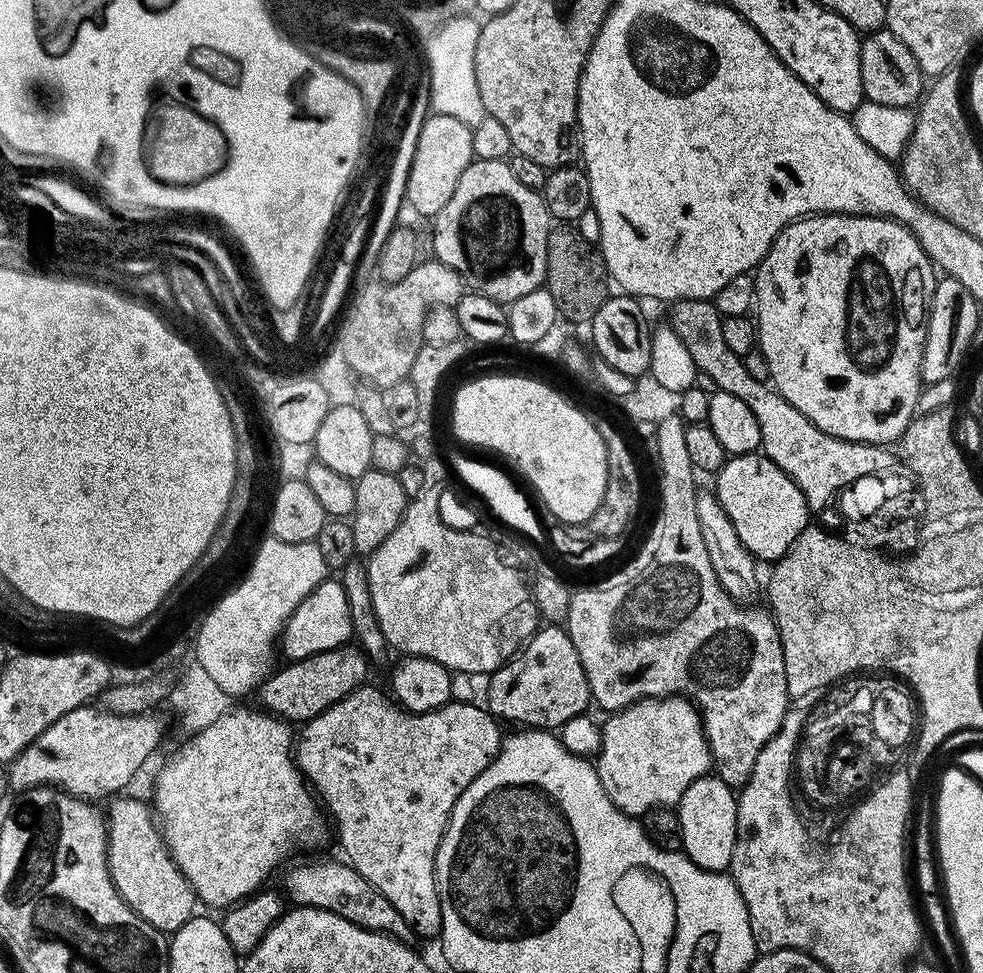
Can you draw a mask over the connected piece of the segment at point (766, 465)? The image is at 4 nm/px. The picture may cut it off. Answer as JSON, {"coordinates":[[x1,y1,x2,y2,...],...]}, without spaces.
{"coordinates":[[749,454,725,459,724,467,715,473,714,480,716,480,714,491,722,510,726,510,734,530,738,530,738,538,757,561,775,562,779,560,798,538,798,534,802,534,802,530,809,527,808,499,802,494,800,487,777,464,763,454]]}

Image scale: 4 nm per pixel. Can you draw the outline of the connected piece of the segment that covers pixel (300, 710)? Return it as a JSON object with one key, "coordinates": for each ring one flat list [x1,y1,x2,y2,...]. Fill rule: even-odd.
{"coordinates":[[345,646,319,652,310,658,293,660,283,666,285,668,277,667,272,675,259,685,258,693,260,692,260,700,264,703,261,705,285,722,307,722,349,696,354,689,361,687,367,681,364,679,368,676,370,661,359,647]]}

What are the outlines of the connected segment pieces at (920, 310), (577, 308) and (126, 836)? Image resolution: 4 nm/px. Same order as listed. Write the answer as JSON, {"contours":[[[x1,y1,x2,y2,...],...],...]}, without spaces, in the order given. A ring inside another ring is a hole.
{"contours":[[[817,214,805,216,788,225,778,234,764,259,754,272,756,298,754,301,754,323,758,333,758,351,768,363,771,387,779,392,798,414,810,418,818,430,830,434,839,440,849,440,859,444,878,444,888,446,899,441,908,425,917,415,916,403,920,400,920,367,924,357,924,339,928,333,926,321,930,307,930,297,936,288,938,279,934,265,928,259,924,248,916,240,909,228,903,228,896,220,887,216,837,216,835,214]],[[576,226,549,227,544,284,553,295,559,315,564,320,592,321,594,314,598,314,610,295,610,277,608,267,604,265,604,256,596,244,582,238,579,227]],[[116,798,116,800,112,804,112,809,107,809,106,812,106,823,108,825,108,869,110,870,110,874,112,875,112,881,114,882,116,889,118,890,120,897,132,907,132,909,137,912,141,918,143,918,146,922,150,922,150,926,154,926,159,932,163,932,165,934,171,934,177,932,179,928,181,928,187,920,192,919,194,913,198,908,198,897,196,892,190,886,190,882,185,878,182,874,182,870,178,867,178,865,174,862,174,858,171,854,168,853,168,846,164,842,163,835,158,827,157,817,154,815,153,809,151,807,148,808,143,804,140,800,120,800,124,798]]]}

